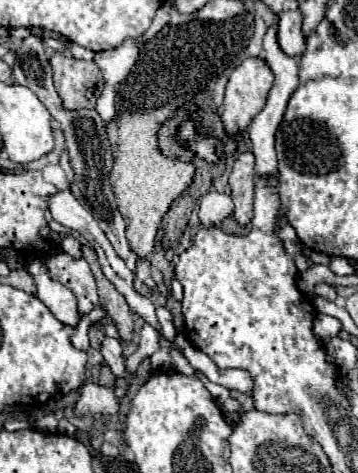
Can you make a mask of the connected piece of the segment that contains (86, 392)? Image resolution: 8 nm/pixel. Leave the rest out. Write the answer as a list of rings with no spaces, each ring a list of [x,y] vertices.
[[[87,382],[81,386],[81,398],[73,406],[73,416],[95,416],[95,414],[117,414],[119,400],[113,388],[99,386],[95,382]]]

